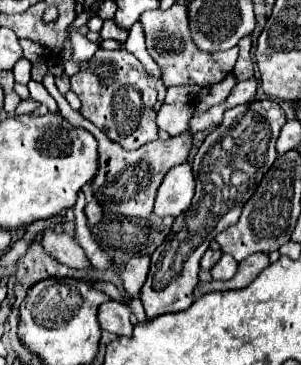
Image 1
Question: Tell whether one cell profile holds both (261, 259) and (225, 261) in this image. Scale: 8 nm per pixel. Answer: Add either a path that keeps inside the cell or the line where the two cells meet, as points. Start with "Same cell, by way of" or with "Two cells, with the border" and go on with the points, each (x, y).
Two cells, with the border (212, 280), (230, 281), (237, 274), (239, 262)

